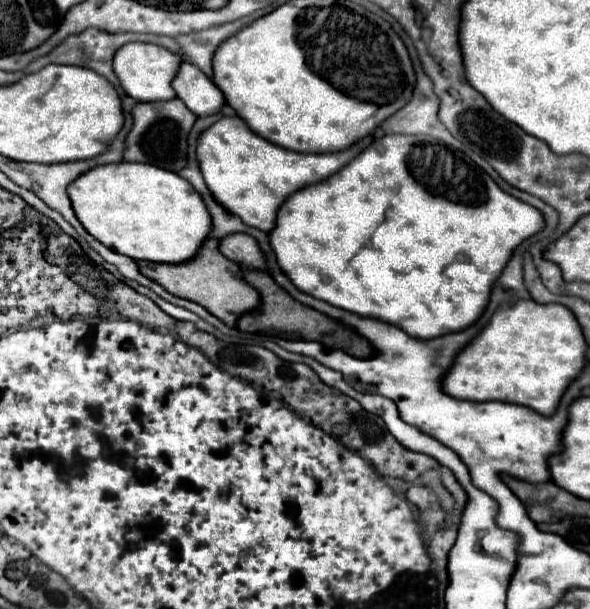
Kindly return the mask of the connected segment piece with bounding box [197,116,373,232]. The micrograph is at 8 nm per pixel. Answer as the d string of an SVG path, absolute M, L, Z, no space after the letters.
M223 116L199 134L197 160L205 184L213 192L215 200L225 210L239 216L247 226L269 232L273 228L277 208L291 192L297 192L299 188L309 184L317 184L335 174L371 142L373 138L363 138L341 152L301 154L263 140L255 132L251 132L249 126L237 116Z

